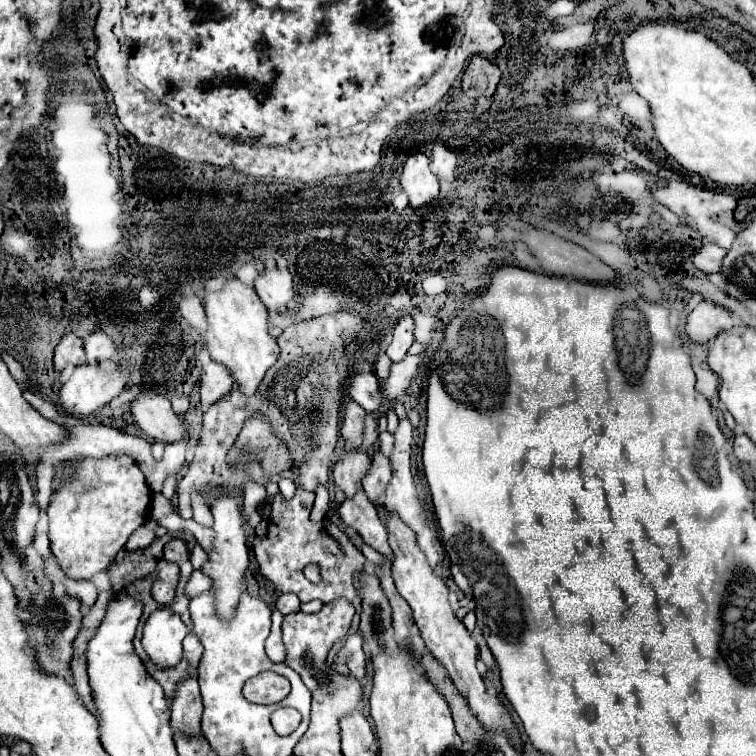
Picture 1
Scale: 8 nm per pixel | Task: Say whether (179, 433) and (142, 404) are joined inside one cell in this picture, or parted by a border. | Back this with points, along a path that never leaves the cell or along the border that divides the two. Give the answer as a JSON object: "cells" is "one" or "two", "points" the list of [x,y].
{"cells":"one","points":[[165,418]]}

